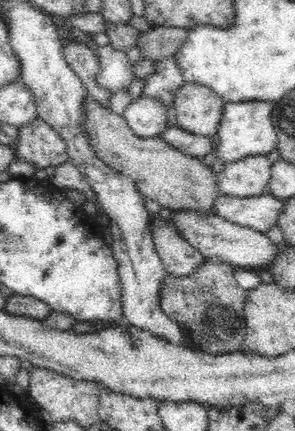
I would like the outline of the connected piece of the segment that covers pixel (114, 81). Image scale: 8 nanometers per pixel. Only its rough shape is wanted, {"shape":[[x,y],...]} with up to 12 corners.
{"shape":[[110,44],[96,47],[98,86],[126,90],[134,78],[133,63]]}

